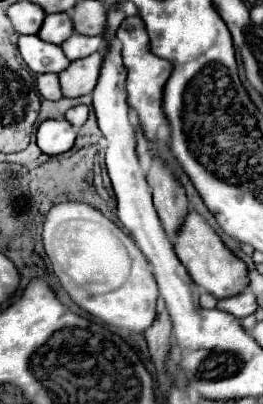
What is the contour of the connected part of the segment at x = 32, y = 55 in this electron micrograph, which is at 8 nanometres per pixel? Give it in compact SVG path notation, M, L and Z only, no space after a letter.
M19 35L17 45L23 61L35 73L61 73L69 65L59 45L47 43L37 35Z

